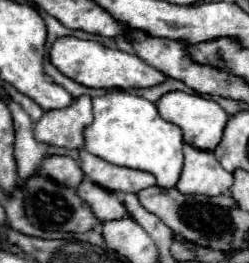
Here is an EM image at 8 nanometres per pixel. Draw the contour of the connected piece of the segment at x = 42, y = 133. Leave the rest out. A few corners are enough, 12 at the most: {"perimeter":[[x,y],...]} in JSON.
{"perimeter":[[91,99],[47,111],[35,139],[81,149],[91,125]]}

